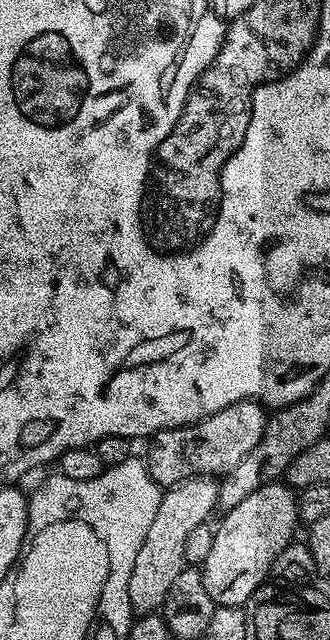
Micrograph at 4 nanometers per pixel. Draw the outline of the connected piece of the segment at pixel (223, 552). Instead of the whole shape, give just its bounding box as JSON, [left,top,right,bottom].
[200,483,300,606]

